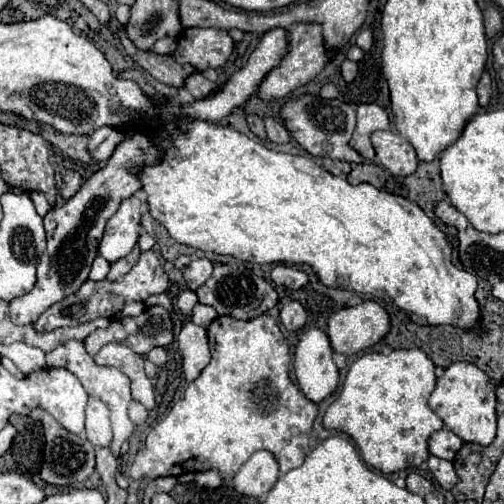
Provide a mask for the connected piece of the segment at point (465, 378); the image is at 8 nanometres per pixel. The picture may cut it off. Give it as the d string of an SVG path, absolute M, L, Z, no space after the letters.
M454 362L444 370L444 376L438 378L436 388L428 400L428 406L442 418L444 426L452 432L456 432L456 436L460 436L464 442L474 442L480 446L488 446L492 444L494 436L496 436L496 386L494 382L474 364L470 362Z

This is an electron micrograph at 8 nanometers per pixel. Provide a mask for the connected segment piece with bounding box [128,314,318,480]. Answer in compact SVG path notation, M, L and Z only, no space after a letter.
M262 314L262 316L258 316L256 320L236 320L234 316L216 316L216 318L212 320L212 324L208 326L207 334L210 339L210 352L212 352L212 358L210 358L208 366L200 372L200 376L198 376L196 380L192 380L192 382L186 386L184 395L172 406L172 410L168 412L168 416L166 416L164 420L160 420L160 422L148 432L146 440L144 440L144 446L136 452L134 462L132 462L130 468L128 468L128 476L130 476L130 478L134 478L134 480L144 478L144 476L150 478L150 480L156 480L156 478L160 478L160 476L174 476L174 478L178 478L178 476L188 474L188 472L196 474L196 472L202 472L202 470L216 470L216 472L220 472L222 480L230 480L230 478L240 470L240 466L242 466L254 452L258 452L258 450L268 450L268 452L272 452L272 456L278 460L280 474L284 474L284 472L288 472L288 470L292 470L292 468L298 468L298 466L304 462L306 454L310 452L309 440L314 418L316 418L316 414L318 414L318 408L316 408L316 404L314 404L312 400L308 400L308 398L302 394L302 390L290 380L290 372L288 372L288 366L290 366L290 346L288 346L288 340L284 338L284 334L280 332L280 326L276 324L276 320L274 320L270 314Z

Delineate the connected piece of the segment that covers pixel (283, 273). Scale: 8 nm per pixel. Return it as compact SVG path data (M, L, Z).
M284 264L276 266L276 268L272 270L270 278L272 278L272 282L274 282L276 286L286 286L286 288L292 288L292 290L302 288L302 286L308 282L306 272L302 272L302 270L298 270L298 268L292 268L292 266L284 266Z

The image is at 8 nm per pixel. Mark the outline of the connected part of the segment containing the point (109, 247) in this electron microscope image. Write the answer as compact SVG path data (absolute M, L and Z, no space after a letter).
M130 196L120 202L118 212L106 222L98 244L98 254L110 264L128 256L138 240L140 230L140 200Z

